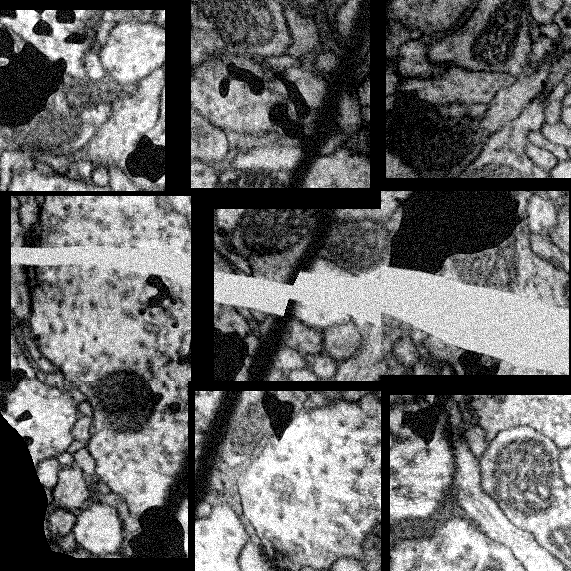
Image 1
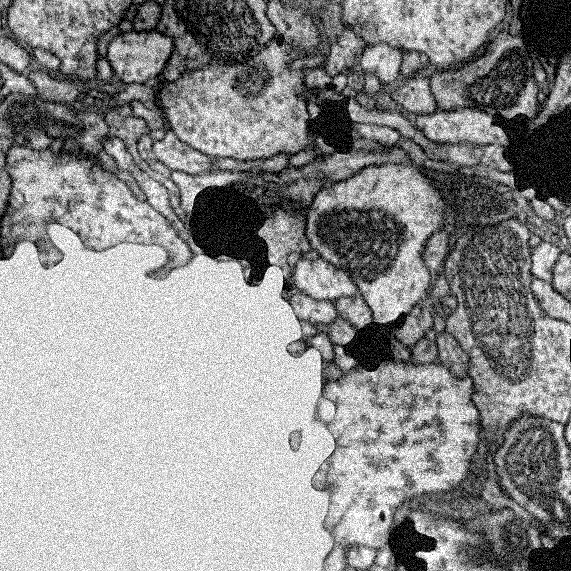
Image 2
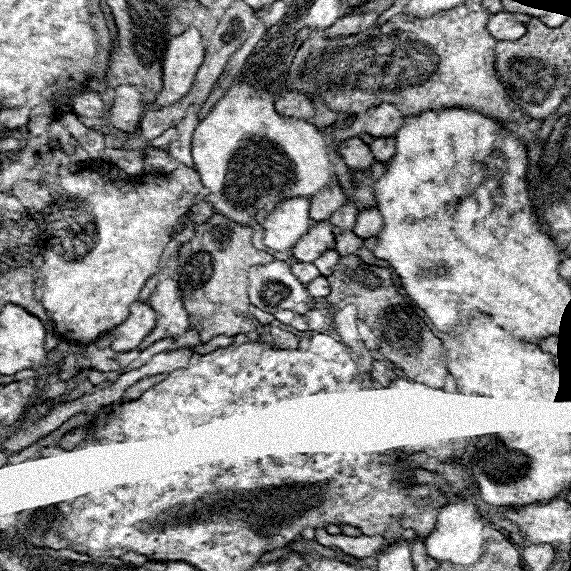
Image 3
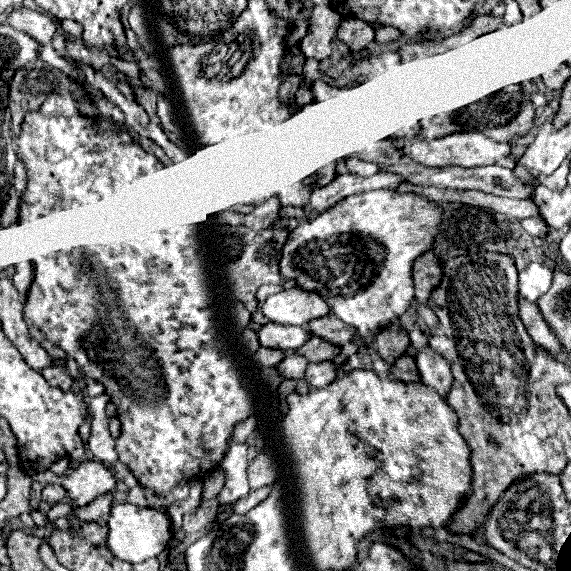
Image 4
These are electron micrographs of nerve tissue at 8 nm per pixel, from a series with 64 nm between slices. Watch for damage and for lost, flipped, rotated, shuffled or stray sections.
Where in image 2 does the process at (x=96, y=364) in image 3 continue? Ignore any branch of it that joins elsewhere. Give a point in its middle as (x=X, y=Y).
(x=145, y=145)

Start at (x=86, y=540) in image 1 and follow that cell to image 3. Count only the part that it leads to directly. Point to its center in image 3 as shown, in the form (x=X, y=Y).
(x=456, y=536)

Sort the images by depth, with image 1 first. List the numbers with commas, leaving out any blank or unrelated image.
1, 2, 4, 3

